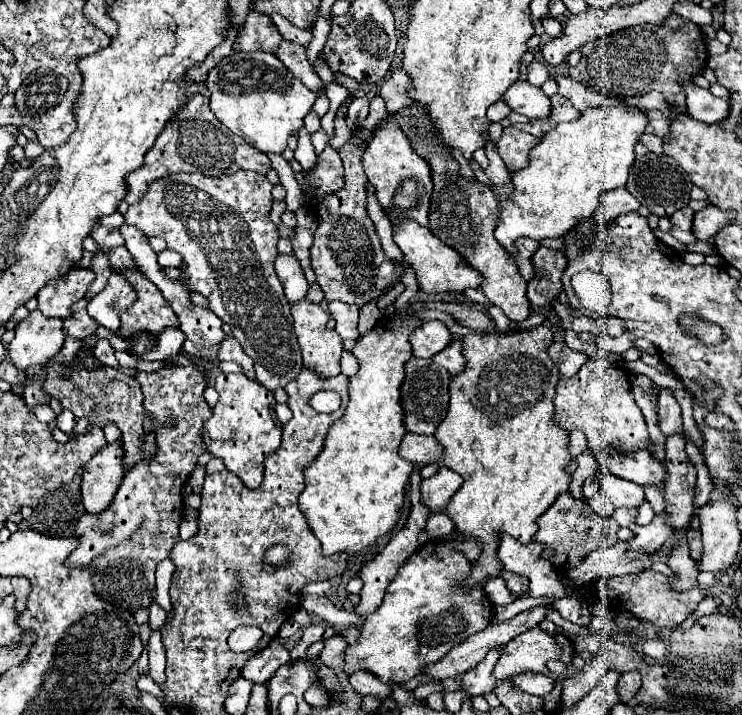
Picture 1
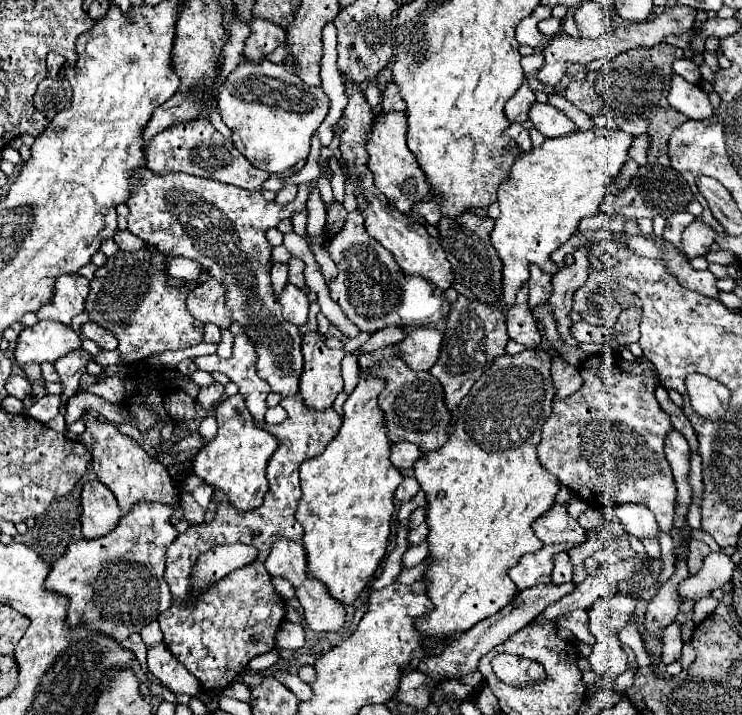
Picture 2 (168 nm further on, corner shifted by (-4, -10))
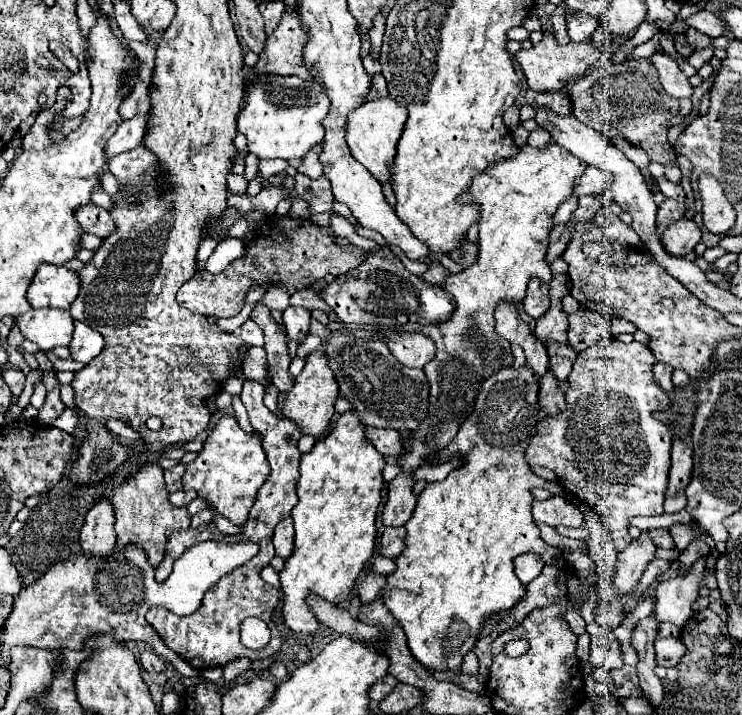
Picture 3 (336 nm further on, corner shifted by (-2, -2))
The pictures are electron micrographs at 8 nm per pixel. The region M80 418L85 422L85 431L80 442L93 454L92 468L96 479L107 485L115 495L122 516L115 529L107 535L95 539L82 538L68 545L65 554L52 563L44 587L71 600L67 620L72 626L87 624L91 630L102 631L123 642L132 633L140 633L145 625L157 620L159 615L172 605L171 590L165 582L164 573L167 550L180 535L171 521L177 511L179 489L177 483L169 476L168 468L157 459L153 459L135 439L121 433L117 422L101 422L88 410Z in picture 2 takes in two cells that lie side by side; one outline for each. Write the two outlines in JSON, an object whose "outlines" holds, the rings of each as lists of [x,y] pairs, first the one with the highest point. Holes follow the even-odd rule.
{"outlines":[[[[88,410],[80,418],[85,422],[85,431],[81,435],[80,442],[93,454],[92,468],[97,476],[96,479],[107,485],[115,495],[121,515],[127,514],[138,501],[177,503],[179,489],[177,483],[174,483],[169,476],[168,468],[157,459],[153,459],[135,439],[121,433],[117,422],[108,420],[101,422]]],[[[138,501],[127,514],[119,518],[115,529],[95,539],[82,538],[68,545],[65,554],[52,563],[52,569],[45,579],[44,587],[59,592],[71,600],[67,620],[72,626],[87,624],[91,630],[102,631],[120,642],[132,633],[140,631],[172,605],[169,586],[164,579],[167,550],[177,539],[179,531],[171,521],[177,503]]]]}

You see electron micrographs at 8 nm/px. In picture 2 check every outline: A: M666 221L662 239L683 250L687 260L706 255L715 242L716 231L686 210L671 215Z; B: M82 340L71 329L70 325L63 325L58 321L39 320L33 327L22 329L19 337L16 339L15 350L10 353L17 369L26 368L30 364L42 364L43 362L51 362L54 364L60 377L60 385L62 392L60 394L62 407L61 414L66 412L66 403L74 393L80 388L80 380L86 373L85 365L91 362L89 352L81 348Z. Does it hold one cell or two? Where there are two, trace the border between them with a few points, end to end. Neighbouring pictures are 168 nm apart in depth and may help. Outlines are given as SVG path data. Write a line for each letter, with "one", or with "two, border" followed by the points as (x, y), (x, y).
A: two, border (696, 220), (691, 222), (682, 231), (679, 248)
B: two, border (80, 348), (72, 348), (53, 363)

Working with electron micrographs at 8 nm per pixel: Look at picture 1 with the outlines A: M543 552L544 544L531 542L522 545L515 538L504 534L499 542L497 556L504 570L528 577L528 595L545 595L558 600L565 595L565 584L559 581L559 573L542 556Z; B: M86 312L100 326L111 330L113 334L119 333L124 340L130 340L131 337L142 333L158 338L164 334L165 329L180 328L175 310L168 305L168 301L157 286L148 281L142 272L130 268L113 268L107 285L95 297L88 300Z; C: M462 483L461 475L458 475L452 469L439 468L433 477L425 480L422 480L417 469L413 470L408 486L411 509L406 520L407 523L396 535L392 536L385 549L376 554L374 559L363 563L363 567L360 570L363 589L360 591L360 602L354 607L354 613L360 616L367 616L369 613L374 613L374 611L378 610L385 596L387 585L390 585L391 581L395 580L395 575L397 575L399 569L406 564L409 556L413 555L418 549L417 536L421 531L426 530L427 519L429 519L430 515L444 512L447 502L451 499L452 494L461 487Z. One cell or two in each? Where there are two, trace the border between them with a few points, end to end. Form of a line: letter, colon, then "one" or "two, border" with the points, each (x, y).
A: one
B: two, border (113, 272), (118, 272), (131, 286), (136, 295), (135, 299), (119, 313), (119, 332)
C: two, border (422, 480), (419, 487), (419, 498), (430, 514)

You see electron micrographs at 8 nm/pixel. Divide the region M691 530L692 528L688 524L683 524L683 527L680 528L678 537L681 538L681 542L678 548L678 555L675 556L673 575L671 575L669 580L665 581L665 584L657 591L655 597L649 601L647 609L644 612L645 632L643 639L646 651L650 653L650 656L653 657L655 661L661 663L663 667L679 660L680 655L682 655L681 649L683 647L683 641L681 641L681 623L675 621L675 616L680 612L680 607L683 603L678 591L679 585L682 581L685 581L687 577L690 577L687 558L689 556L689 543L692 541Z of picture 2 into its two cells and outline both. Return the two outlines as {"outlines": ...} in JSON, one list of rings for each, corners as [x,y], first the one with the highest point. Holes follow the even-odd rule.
{"outlines":[[[[683,524],[678,537],[681,538],[678,555],[675,556],[674,572],[669,580],[657,591],[655,597],[647,604],[645,610],[643,635],[646,651],[659,662],[660,660],[660,630],[675,621],[675,616],[680,612],[683,603],[678,591],[679,585],[690,577],[687,558],[689,556],[689,543],[692,541],[692,528]]],[[[673,623],[662,627],[660,630],[660,660],[666,666],[680,659],[683,641],[681,641],[681,623]]]]}

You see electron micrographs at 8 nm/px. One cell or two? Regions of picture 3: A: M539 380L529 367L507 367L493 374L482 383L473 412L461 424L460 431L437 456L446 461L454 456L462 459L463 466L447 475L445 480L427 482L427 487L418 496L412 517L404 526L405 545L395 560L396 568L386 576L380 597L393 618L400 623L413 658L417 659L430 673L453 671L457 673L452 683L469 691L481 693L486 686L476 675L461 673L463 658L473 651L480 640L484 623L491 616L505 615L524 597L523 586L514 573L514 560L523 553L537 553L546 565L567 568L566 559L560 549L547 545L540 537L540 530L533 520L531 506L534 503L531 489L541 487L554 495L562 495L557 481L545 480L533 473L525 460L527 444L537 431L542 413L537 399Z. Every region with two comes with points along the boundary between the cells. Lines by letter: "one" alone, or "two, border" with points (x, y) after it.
A: one

